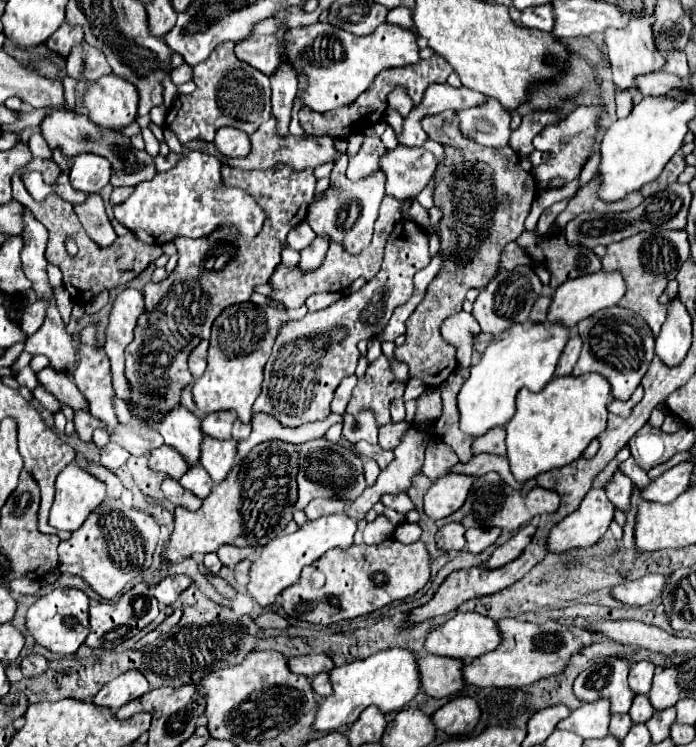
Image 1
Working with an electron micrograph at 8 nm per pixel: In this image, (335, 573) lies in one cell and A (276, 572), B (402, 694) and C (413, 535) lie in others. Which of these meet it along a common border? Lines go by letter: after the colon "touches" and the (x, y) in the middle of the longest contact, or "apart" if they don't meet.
A: touches (310, 564)
B: apart
C: touches (404, 542)

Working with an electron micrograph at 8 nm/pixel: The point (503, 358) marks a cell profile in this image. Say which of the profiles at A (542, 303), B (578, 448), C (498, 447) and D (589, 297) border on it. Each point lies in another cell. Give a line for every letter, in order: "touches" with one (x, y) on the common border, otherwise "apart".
A: touches (537, 323)
B: touches (518, 392)
C: touches (489, 431)
D: touches (560, 323)

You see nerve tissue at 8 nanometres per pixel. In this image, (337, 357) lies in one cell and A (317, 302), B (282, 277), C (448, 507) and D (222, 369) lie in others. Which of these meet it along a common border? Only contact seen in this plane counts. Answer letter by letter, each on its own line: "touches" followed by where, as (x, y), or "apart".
A: touches (327, 306)
B: touches (383, 250)
C: apart
D: touches (269, 357)

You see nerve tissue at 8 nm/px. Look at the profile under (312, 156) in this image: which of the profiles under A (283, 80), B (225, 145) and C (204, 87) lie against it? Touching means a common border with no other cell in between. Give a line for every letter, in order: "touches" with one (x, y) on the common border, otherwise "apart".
A: touches (275, 129)
B: touches (240, 157)
C: touches (259, 126)

